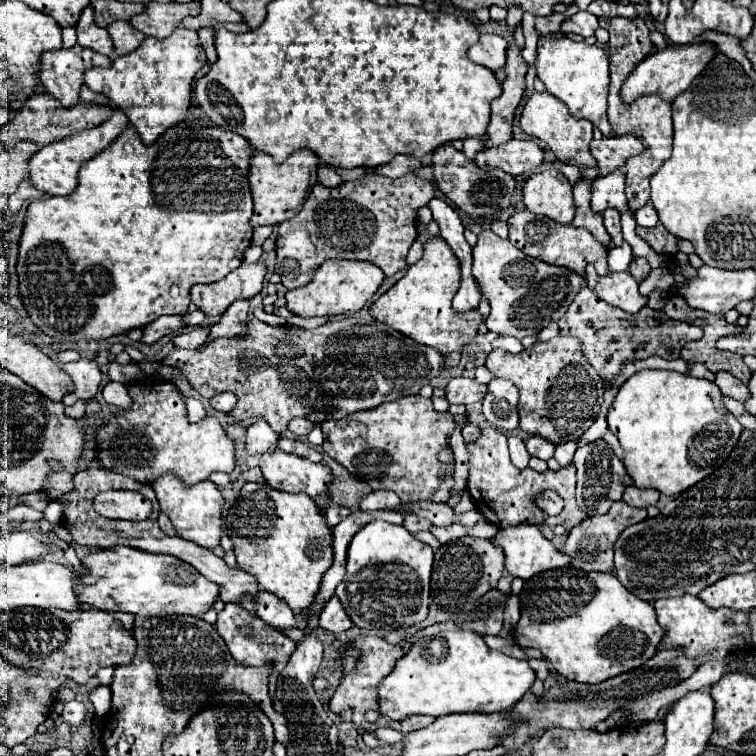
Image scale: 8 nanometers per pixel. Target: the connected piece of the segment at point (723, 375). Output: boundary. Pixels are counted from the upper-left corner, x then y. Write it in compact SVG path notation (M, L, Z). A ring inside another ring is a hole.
M720 371L720 373L716 375L716 381L714 381L714 383L720 387L720 391L722 391L726 397L732 397L732 399L736 399L736 401L742 401L742 403L744 403L744 401L750 397L746 383L738 381L734 375L730 375L730 373L726 373L726 371Z

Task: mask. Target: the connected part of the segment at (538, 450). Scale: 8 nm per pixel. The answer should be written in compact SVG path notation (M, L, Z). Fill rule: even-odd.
M532 435L532 437L524 439L524 443L526 443L526 449L528 449L528 453L532 457L538 457L538 459L548 461L554 455L554 445L550 441L538 437L538 435Z

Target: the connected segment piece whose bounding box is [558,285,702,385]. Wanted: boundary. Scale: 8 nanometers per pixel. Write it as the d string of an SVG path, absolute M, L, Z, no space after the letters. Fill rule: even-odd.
M586 285L574 297L564 317L558 321L558 327L562 335L572 335L582 341L582 353L586 353L586 359L590 365L594 365L596 373L606 385L610 385L620 375L626 361L648 359L650 355L660 355L662 359L678 359L686 341L702 337L702 327L674 321L662 311L644 307L638 315L630 315L618 307L612 307L598 299Z

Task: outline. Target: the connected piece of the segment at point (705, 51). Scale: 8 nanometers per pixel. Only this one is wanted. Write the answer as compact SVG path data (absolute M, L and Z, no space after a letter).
M692 43L692 45L672 45L668 49L654 51L646 61L640 61L636 69L628 75L620 89L620 97L626 105L634 103L642 95L660 95L664 101L674 101L676 95L686 91L694 77L702 73L702 69L716 55L716 47L712 43Z

